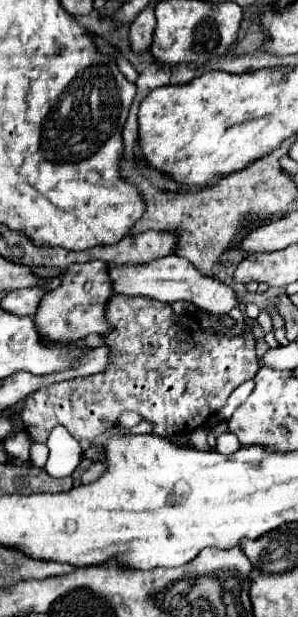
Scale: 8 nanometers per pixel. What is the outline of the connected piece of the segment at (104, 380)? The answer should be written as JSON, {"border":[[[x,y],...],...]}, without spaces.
{"border":[[[115,294],[115,296],[109,300],[109,304],[107,304],[107,320],[115,326],[115,330],[113,330],[111,334],[105,334],[105,336],[107,336],[107,346],[109,346],[111,352],[113,352],[111,364],[109,364],[109,368],[107,368],[105,372],[95,374],[95,376],[73,378],[73,380],[65,380],[65,382],[51,384],[34,392],[23,402],[23,424],[25,424],[25,430],[29,432],[29,436],[31,436],[35,442],[47,442],[49,432],[51,432],[57,424],[65,426],[65,428],[69,430],[69,434],[71,434],[75,440],[79,440],[79,442],[95,442],[105,430],[109,430],[111,426],[117,424],[117,418],[119,418],[119,414],[121,414],[123,410],[135,410],[135,412],[139,412],[147,422],[153,424],[153,434],[157,434],[157,436],[185,434],[185,432],[189,432],[189,430],[193,430],[193,428],[203,426],[203,424],[211,418],[211,414],[219,412],[219,410],[225,406],[229,394],[231,394],[239,384],[243,384],[245,380],[255,378],[255,374],[257,374],[257,370],[259,370],[259,358],[257,358],[257,354],[255,354],[255,340],[253,340],[253,338],[249,338],[249,336],[233,336],[233,338],[229,338],[229,336],[217,336],[217,334],[213,334],[213,332],[205,332],[205,330],[199,326],[197,318],[193,318],[193,316],[189,316],[189,314],[187,314],[187,316],[177,316],[177,314],[173,314],[173,310],[171,310],[169,304],[161,304],[161,302],[143,298],[143,296],[131,296],[131,298],[127,298],[127,296],[123,296],[123,294]]]}

